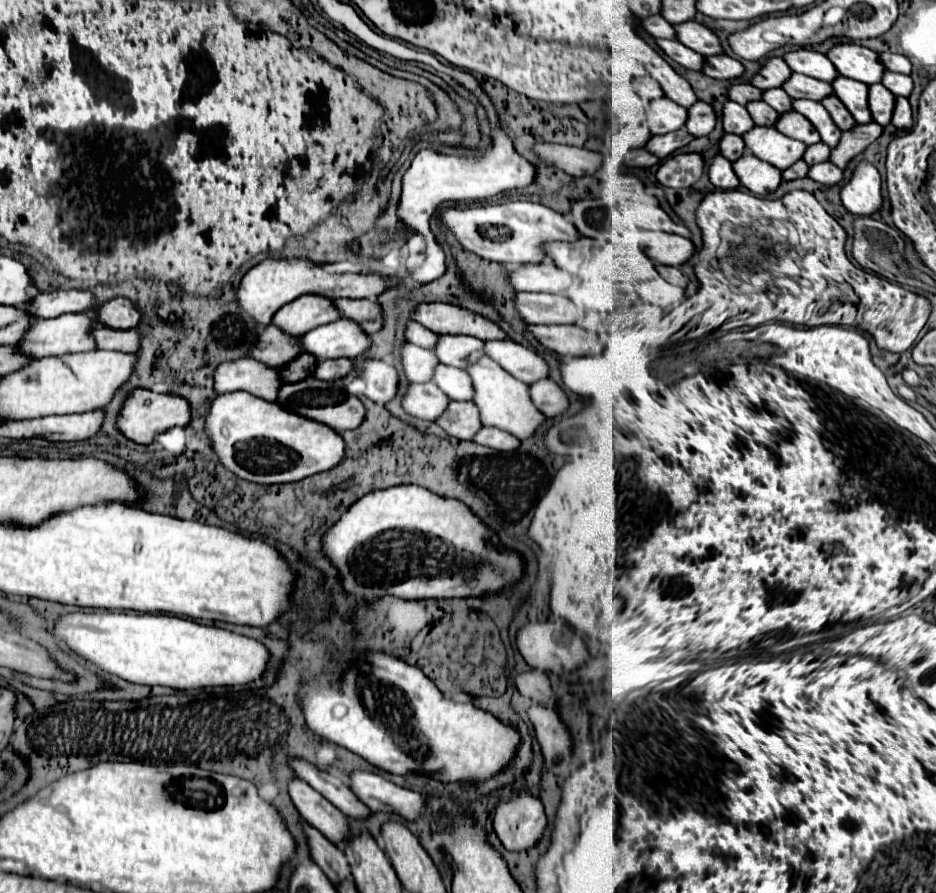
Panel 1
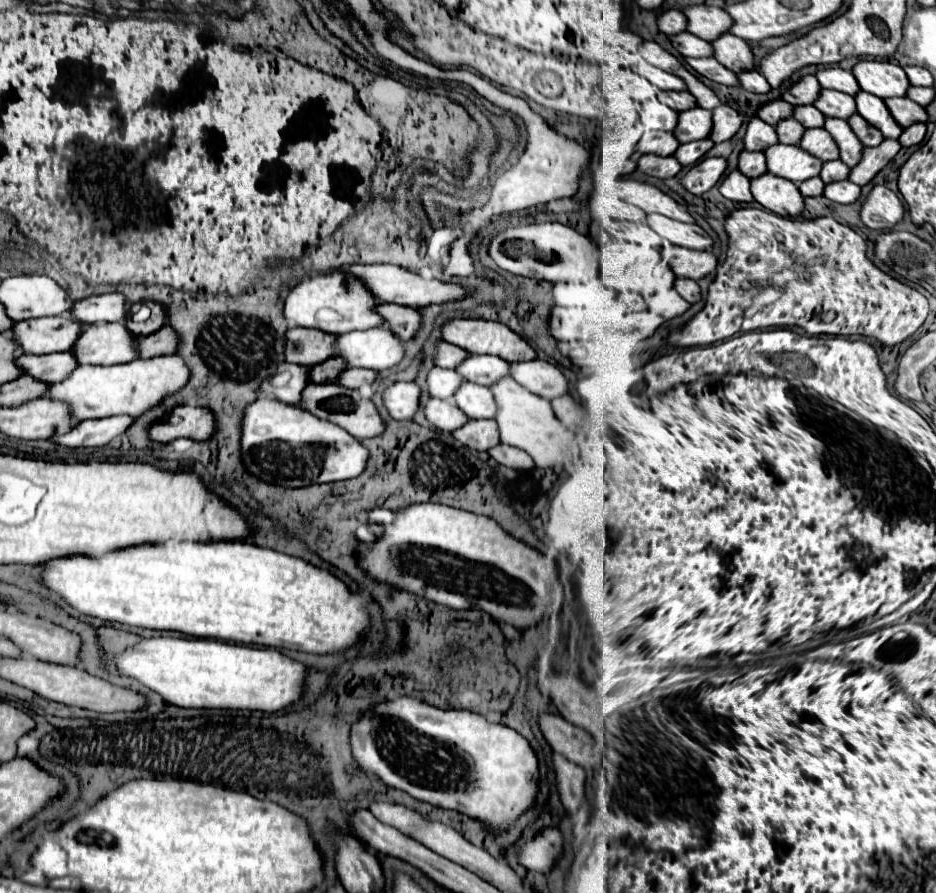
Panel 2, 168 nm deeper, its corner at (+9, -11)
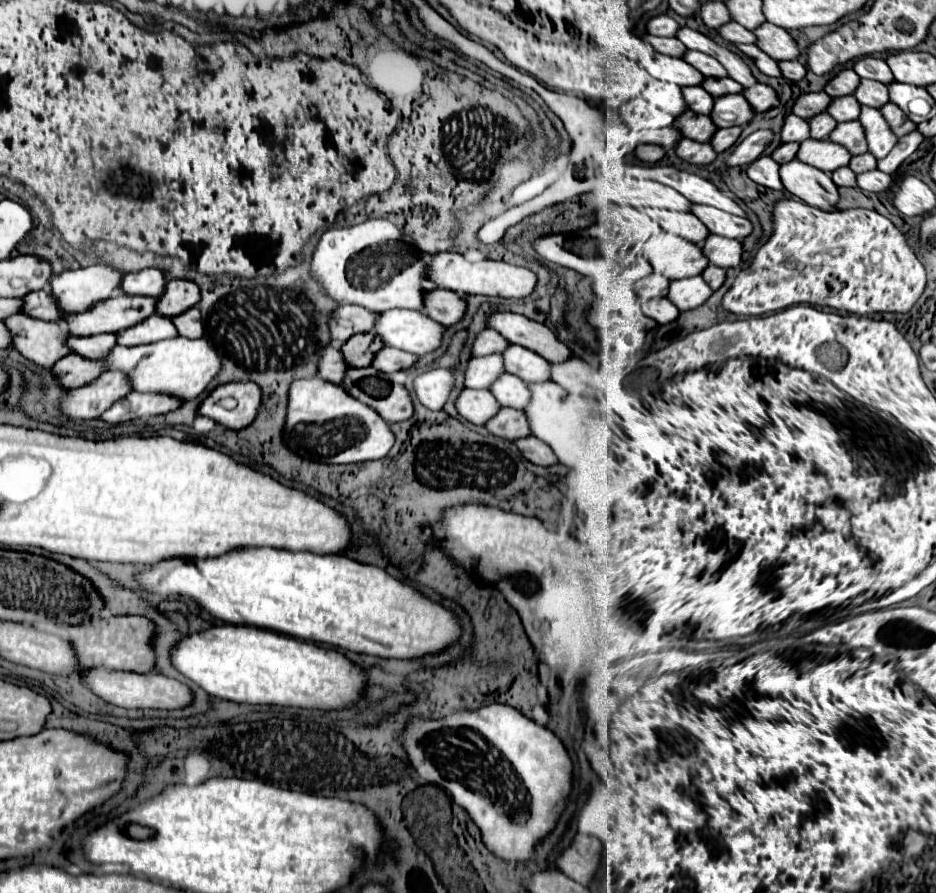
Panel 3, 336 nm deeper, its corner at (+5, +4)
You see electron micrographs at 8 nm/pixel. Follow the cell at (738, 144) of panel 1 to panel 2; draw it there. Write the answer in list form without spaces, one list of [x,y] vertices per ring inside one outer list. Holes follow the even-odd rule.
[[[743,150],[739,154],[739,158],[737,158],[737,170],[741,170],[749,178],[765,174],[767,168],[765,168],[763,152],[747,152],[747,150]]]

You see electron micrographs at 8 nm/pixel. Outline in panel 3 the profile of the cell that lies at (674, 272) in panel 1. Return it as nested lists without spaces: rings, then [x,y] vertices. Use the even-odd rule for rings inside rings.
[[[709,265],[703,271],[703,279],[713,287],[713,291],[717,291],[725,283],[725,277],[727,277],[727,269],[721,269],[721,267],[715,267],[715,265]]]

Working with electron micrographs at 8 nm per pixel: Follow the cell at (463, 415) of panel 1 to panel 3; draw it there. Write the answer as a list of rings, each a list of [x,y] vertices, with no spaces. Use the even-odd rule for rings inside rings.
[[[503,407],[485,427],[493,435],[509,439],[509,441],[517,441],[517,439],[531,435],[529,433],[529,421],[527,421],[525,413],[515,411],[515,409],[507,409],[507,407]]]

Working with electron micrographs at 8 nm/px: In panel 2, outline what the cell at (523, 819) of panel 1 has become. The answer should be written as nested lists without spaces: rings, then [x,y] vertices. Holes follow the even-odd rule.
[[[543,828],[525,842],[519,850],[519,864],[525,866],[527,870],[537,870],[537,872],[549,872],[553,862],[561,856],[563,850],[563,838],[557,828]]]

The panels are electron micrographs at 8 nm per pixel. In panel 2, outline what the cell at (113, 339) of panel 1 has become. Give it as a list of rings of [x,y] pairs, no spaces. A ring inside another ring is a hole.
[[[163,326],[161,330],[149,334],[149,336],[137,336],[135,338],[135,350],[139,358],[151,358],[151,356],[165,356],[173,354],[177,350],[177,336],[169,326]]]

